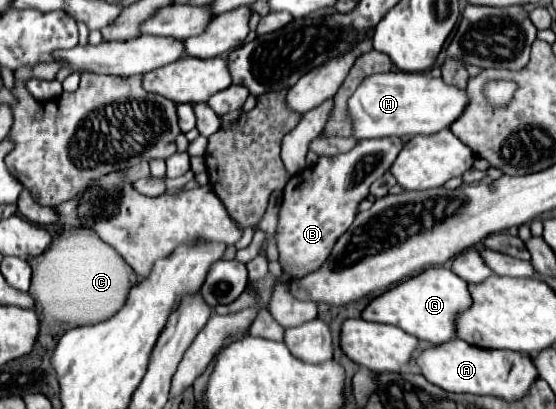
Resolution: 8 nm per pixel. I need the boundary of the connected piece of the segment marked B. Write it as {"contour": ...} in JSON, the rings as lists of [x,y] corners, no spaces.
{"contour":[[[398,137],[362,139],[350,153],[320,157],[314,167],[290,177],[282,191],[284,199],[276,225],[276,247],[282,271],[290,273],[292,279],[300,279],[324,265],[338,237],[352,225],[358,205],[368,197],[370,185],[392,167],[400,149],[402,141]]]}

